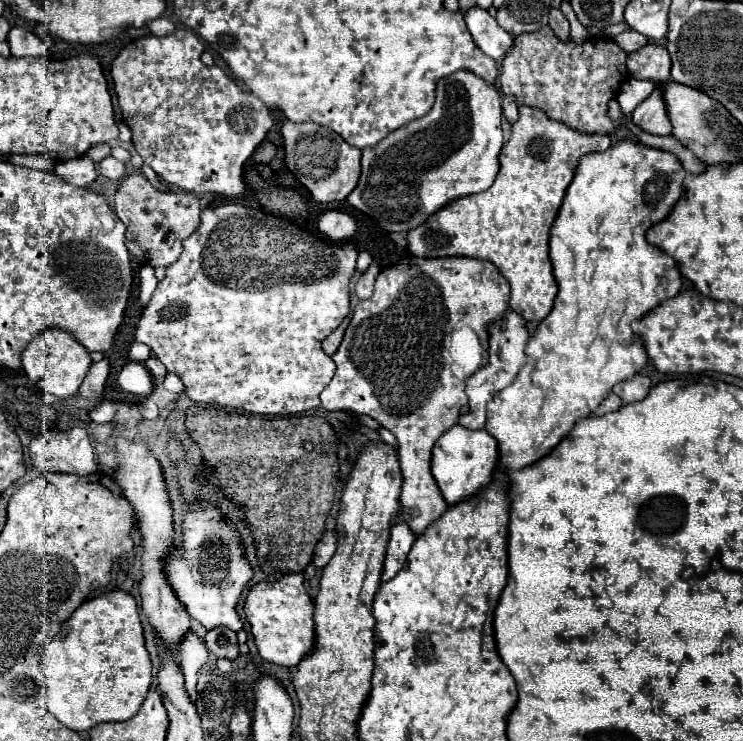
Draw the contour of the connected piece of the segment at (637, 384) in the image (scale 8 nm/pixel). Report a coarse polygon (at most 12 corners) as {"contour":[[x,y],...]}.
{"contour":[[646,375],[618,383],[614,393],[624,405],[642,401],[650,391]]}

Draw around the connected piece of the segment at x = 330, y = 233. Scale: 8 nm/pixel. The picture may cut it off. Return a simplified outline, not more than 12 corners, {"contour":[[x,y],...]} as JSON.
{"contour":[[326,211],[318,229],[332,241],[348,241],[356,221],[342,211]]}

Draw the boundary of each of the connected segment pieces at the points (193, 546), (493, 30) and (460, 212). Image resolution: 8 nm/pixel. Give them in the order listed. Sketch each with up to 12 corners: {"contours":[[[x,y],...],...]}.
{"contours":[[[214,507],[188,513],[166,567],[208,631],[238,633],[252,569]],[[474,5],[462,11],[474,43],[502,59],[512,37],[496,19]],[[520,107],[488,191],[408,233],[416,257],[478,257],[544,319],[550,225],[578,159],[610,147]]]}

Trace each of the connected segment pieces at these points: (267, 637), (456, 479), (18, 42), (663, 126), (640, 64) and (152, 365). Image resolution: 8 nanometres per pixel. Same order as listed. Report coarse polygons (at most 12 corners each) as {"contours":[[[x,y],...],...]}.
{"contours":[[[302,573],[256,583],[244,603],[264,661],[314,647]],[[454,425],[436,441],[432,475],[446,503],[492,479],[496,439]],[[12,27],[8,45],[14,57],[42,57],[44,43],[34,33]],[[658,85],[634,111],[646,133],[670,135],[664,89]],[[648,43],[628,55],[628,73],[670,81],[666,47]],[[152,355],[144,365],[154,379],[166,375],[166,367]]]}

